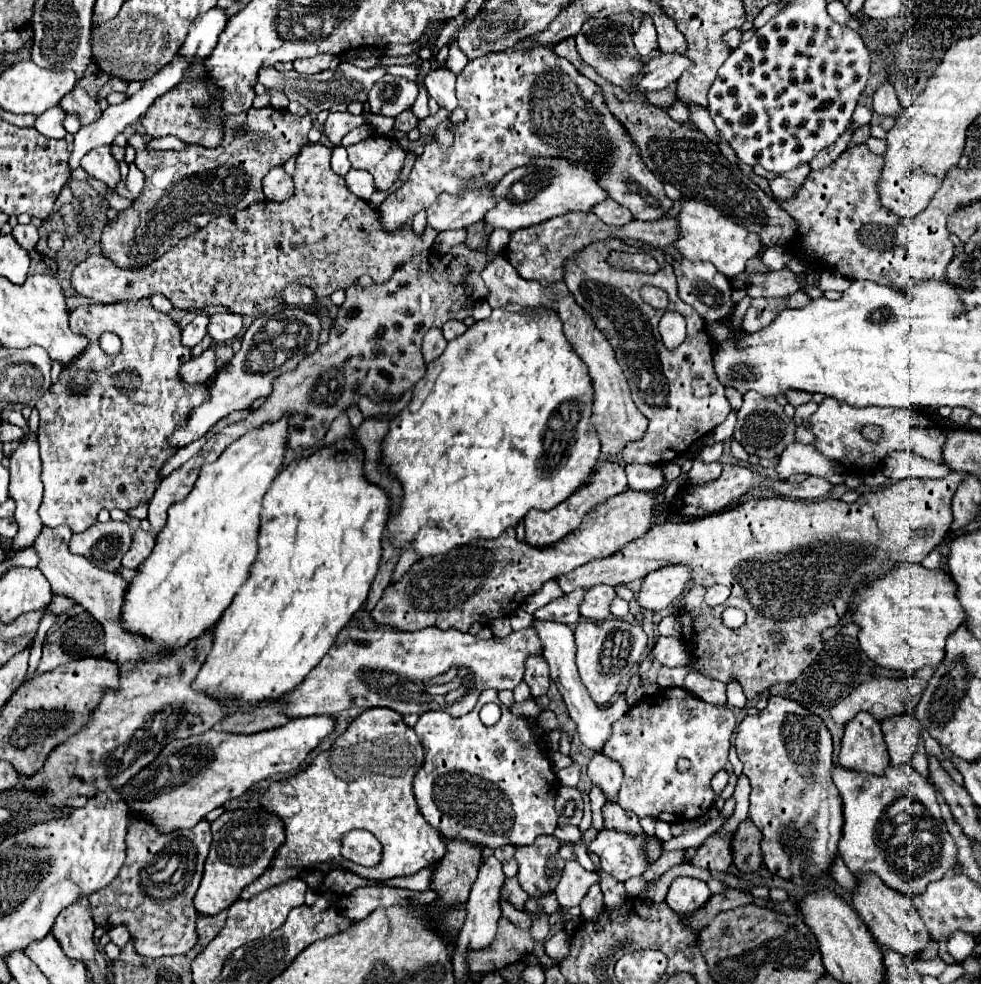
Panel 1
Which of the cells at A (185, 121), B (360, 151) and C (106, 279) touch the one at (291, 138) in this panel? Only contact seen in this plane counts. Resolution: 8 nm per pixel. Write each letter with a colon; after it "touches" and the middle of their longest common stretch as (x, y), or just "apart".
A: touches (205, 146)
B: apart
C: touches (178, 241)

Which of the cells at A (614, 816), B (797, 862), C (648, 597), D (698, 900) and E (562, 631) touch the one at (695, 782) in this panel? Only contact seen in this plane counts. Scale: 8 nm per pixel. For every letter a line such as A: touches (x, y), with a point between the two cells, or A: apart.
A: touches (627, 809)
B: touches (733, 735)
C: apart
D: apart
E: touches (610, 728)

